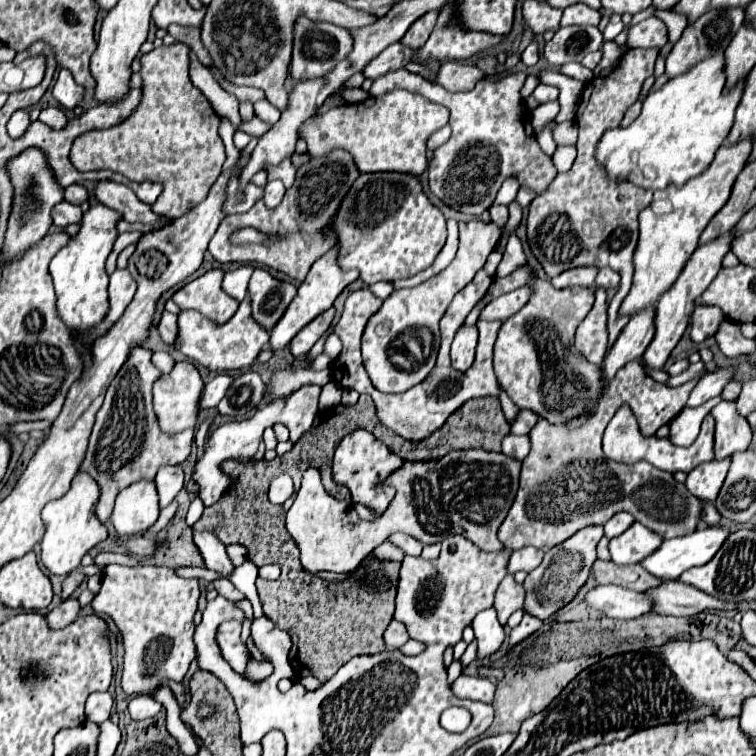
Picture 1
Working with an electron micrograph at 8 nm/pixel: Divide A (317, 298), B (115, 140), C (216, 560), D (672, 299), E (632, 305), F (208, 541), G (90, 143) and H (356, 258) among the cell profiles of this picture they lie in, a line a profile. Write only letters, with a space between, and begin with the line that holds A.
A
B G
C F
D
E
H

